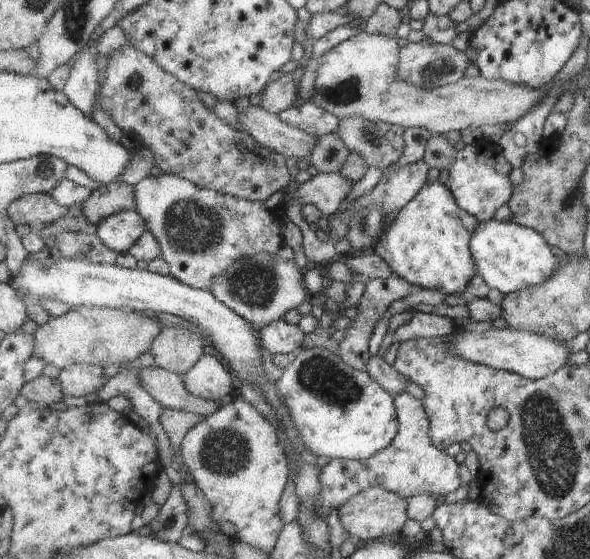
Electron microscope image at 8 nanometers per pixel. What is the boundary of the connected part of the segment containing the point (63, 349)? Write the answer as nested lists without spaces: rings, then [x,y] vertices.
[[[79,307],[65,316],[52,318],[35,330],[34,355],[61,371],[77,363],[102,367],[125,365],[137,362],[139,356],[151,351],[152,343],[162,328],[147,314],[128,308]]]

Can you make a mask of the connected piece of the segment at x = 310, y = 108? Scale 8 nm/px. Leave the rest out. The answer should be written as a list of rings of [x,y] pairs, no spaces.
[[[302,102],[299,107],[291,108],[280,114],[281,120],[289,126],[304,129],[315,137],[327,136],[339,128],[339,119],[331,112],[323,110],[313,102]]]

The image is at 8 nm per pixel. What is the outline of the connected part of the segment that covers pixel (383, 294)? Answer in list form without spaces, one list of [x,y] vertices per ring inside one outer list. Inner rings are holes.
[[[392,274],[387,279],[370,279],[366,284],[366,289],[360,302],[357,305],[357,316],[352,320],[351,326],[344,331],[344,339],[339,343],[338,353],[343,360],[359,370],[359,372],[369,373],[369,363],[371,362],[371,354],[369,354],[369,338],[373,336],[375,324],[383,317],[385,312],[389,310],[389,304],[393,304],[395,300],[404,300],[417,289],[413,284],[409,284],[407,280],[403,280],[401,276]]]

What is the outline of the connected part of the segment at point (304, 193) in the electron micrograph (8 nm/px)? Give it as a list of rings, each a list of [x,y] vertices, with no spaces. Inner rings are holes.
[[[319,173],[303,183],[295,192],[286,191],[278,209],[283,210],[293,194],[301,206],[317,206],[325,216],[334,215],[339,210],[340,202],[351,194],[351,190],[353,182],[343,174]]]

